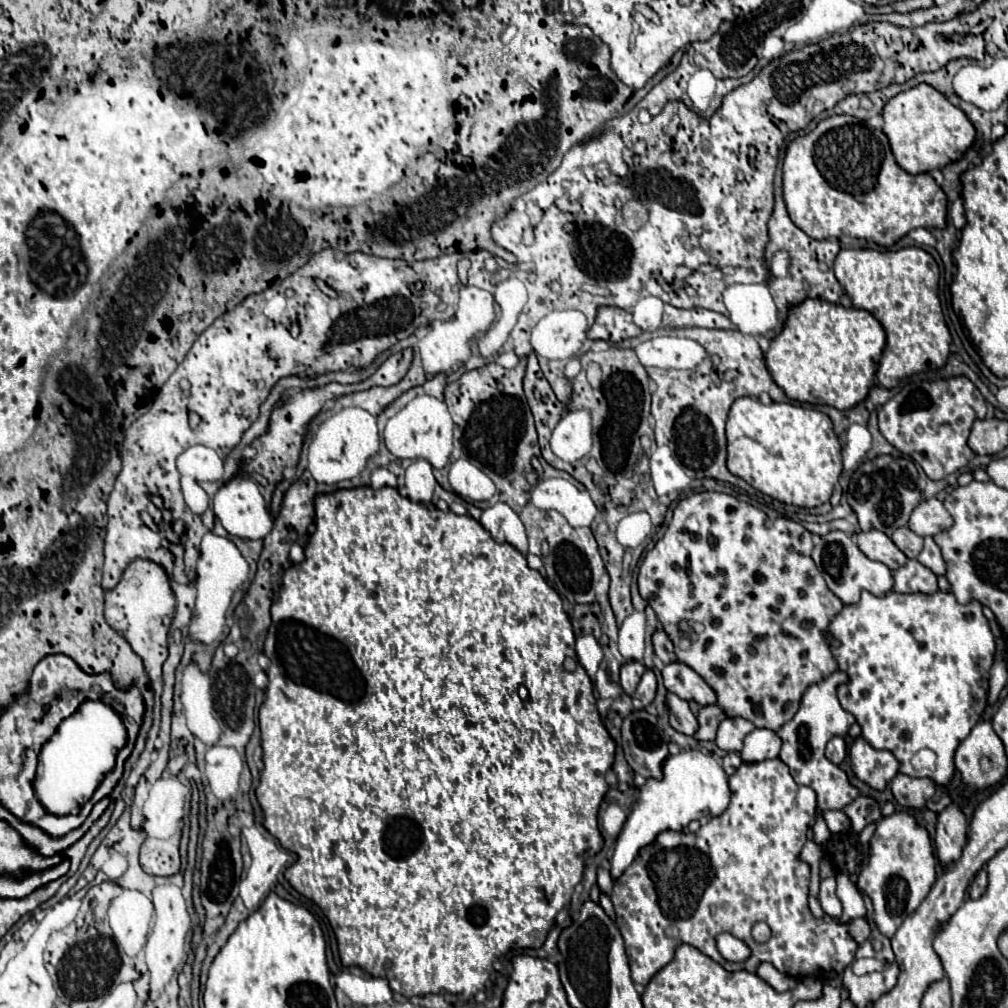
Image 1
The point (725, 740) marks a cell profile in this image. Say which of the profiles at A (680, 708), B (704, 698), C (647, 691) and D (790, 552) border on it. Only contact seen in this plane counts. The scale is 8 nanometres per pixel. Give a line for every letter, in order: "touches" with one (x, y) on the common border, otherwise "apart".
A: apart
B: apart
C: apart
D: touches (743, 718)

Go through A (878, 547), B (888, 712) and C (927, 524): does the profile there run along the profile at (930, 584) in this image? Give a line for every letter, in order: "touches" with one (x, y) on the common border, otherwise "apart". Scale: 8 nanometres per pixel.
A: touches (901, 566)
B: touches (915, 593)
C: apart

